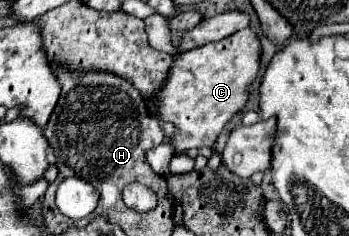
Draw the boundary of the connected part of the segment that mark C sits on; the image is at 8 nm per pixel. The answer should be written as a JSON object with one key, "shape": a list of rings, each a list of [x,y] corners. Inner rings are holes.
{"shape":[[[246,28],[224,40],[182,52],[174,60],[170,76],[158,94],[158,100],[154,100],[154,114],[176,124],[178,132],[172,140],[176,152],[214,146],[226,122],[246,106],[250,84],[260,72],[260,56],[260,40],[250,28]]]}

